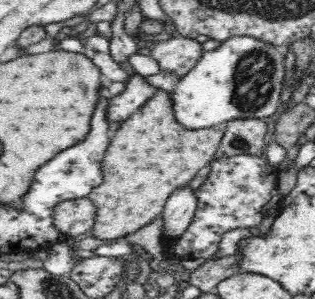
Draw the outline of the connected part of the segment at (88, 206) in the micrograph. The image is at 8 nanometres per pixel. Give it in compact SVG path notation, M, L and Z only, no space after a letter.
M89 197L60 202L54 208L55 226L69 238L86 236L93 226L96 206Z

